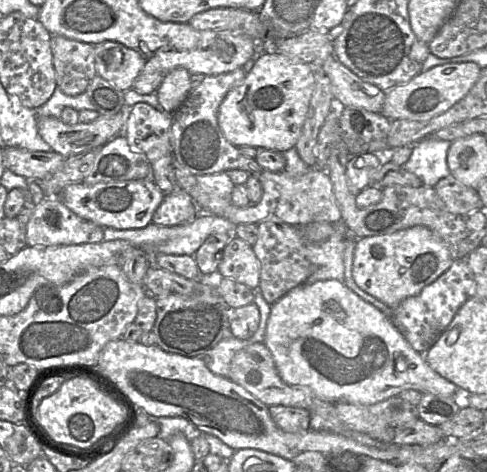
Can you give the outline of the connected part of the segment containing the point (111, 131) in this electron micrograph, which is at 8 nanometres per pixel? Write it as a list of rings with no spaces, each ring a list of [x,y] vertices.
[[[123,105],[113,115],[100,115],[95,121],[68,125],[56,117],[38,117],[38,132],[52,151],[64,157],[100,149],[118,136],[125,136],[126,124],[133,106]]]

